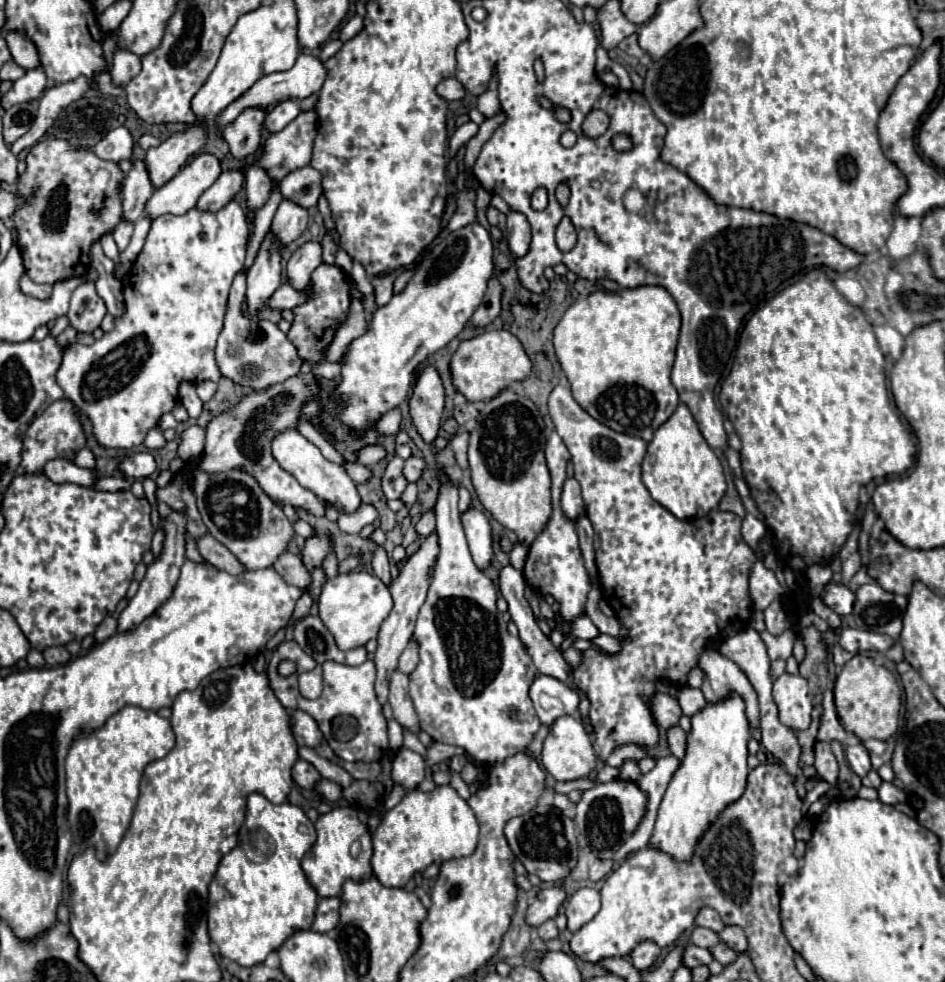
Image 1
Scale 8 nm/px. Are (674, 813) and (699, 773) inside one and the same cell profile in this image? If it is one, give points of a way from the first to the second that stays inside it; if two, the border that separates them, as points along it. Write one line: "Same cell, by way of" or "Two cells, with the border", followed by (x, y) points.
Same cell, by way of (676, 811)

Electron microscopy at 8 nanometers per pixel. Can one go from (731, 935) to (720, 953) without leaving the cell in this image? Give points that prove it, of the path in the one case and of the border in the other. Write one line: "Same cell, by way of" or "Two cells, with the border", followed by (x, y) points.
Two cells, with the border (721, 942), (724, 942), (726, 945), (729, 945), (730, 949), (733, 949), (738, 954)

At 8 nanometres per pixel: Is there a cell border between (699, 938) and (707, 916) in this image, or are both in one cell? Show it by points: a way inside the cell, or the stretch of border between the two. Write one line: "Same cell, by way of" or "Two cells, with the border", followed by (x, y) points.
Two cells, with the border (694, 925), (698, 927), (705, 927), (711, 929), (712, 931), (715, 931), (719, 934)

